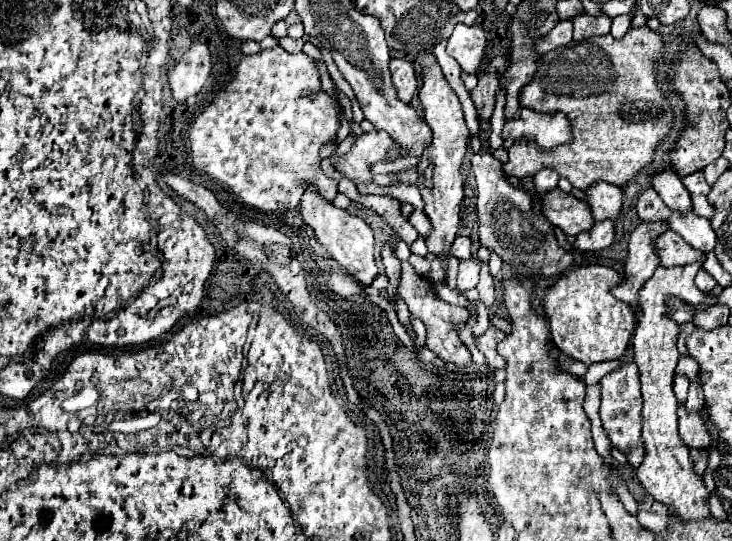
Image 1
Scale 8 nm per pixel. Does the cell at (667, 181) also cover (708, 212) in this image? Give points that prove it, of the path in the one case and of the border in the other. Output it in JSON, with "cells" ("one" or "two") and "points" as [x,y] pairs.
{"cells":"two","points":[[681,177],[682,184],[686,187],[687,193],[690,193],[693,211]]}

